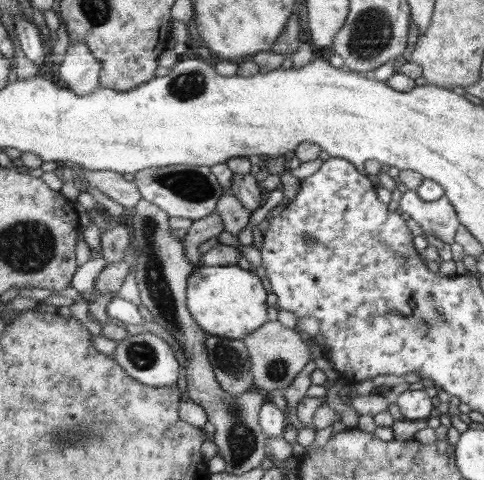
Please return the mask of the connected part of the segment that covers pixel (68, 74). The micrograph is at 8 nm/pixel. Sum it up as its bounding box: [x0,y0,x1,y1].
[57,40,101,95]

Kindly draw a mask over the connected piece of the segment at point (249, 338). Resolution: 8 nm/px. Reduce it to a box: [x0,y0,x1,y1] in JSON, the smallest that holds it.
[242,321,310,392]

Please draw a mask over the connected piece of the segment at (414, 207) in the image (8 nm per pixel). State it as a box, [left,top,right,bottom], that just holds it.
[399,190,461,246]

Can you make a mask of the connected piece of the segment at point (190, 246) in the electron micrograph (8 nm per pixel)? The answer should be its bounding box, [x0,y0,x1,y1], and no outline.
[183,211,225,266]

